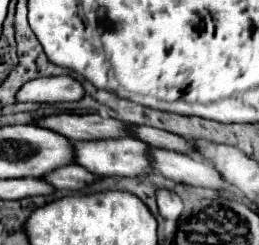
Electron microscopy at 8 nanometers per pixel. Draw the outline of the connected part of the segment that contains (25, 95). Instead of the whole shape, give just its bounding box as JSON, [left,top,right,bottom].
[16,75,84,103]

